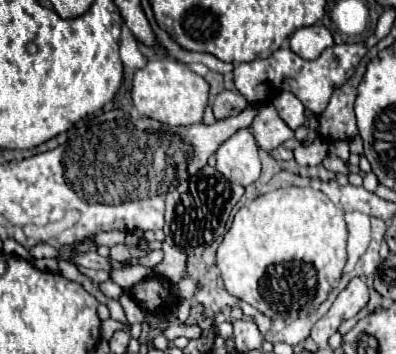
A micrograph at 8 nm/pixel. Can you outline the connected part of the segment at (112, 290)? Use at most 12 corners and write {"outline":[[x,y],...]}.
{"outline":[[113,281],[99,283],[99,289],[109,299],[119,299],[121,287]]}

